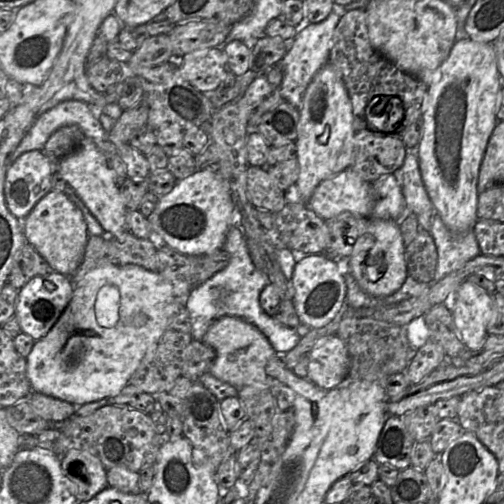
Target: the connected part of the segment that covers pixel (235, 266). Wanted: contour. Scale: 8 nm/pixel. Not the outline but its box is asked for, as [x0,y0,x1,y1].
[185,225,305,354]

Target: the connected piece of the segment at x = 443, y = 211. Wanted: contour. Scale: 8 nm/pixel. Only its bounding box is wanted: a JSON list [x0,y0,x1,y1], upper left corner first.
[415,37,501,233]

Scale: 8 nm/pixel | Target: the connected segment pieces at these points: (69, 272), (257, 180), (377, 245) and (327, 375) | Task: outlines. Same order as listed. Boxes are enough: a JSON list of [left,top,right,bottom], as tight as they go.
[[24,190,89,278],[247,165,286,214],[347,219,407,297],[307,335,349,389]]

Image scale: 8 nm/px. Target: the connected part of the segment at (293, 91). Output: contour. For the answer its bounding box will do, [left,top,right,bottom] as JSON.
[279,10,341,110]

